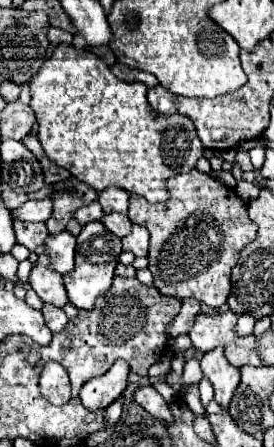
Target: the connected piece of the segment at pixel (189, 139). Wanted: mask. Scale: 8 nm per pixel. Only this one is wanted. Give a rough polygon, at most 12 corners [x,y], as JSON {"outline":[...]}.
{"outline":[[60,43],[30,107],[50,161],[150,203],[204,155],[88,49]]}

